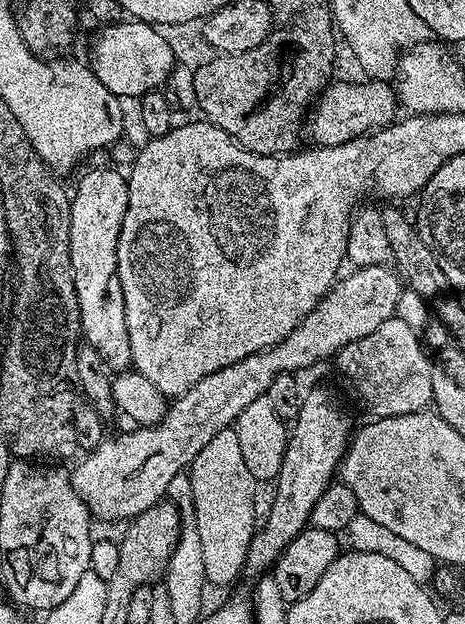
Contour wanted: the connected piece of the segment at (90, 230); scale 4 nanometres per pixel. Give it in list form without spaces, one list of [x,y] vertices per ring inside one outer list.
[[[93,169],[90,173],[85,173],[77,181],[77,190],[72,190],[69,202],[69,266],[73,272],[73,283],[75,285],[75,295],[79,305],[79,315],[81,316],[81,336],[88,344],[101,356],[104,364],[113,371],[125,371],[133,364],[131,359],[130,343],[127,339],[127,327],[125,326],[125,308],[123,307],[123,293],[121,284],[117,278],[117,248],[119,247],[119,231],[123,227],[123,215],[127,211],[127,187],[129,186],[124,172],[116,173],[113,169]]]

